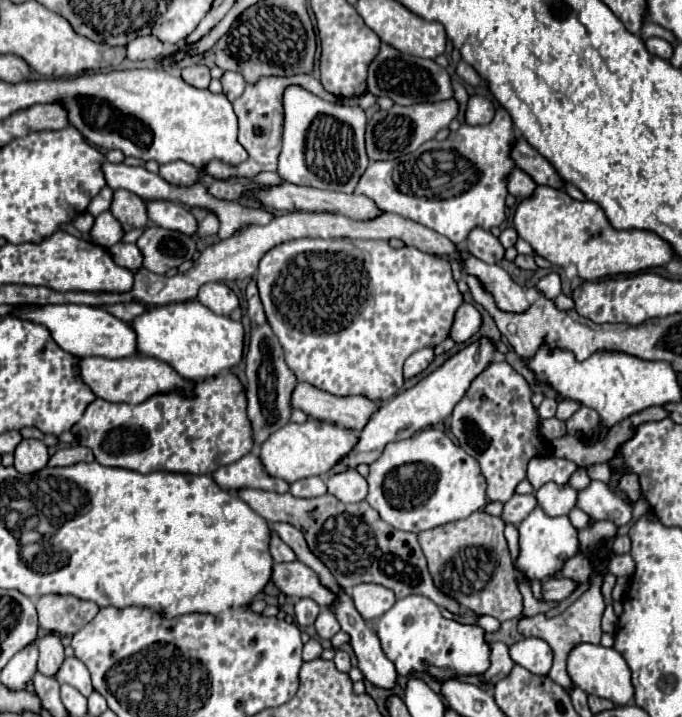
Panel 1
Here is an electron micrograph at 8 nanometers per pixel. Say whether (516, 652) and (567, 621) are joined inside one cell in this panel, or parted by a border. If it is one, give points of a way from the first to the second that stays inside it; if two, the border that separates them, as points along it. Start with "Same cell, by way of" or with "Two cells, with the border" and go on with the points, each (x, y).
Two cells, with the border (523, 638), (539, 638), (549, 644), (554, 659), (548, 675)

